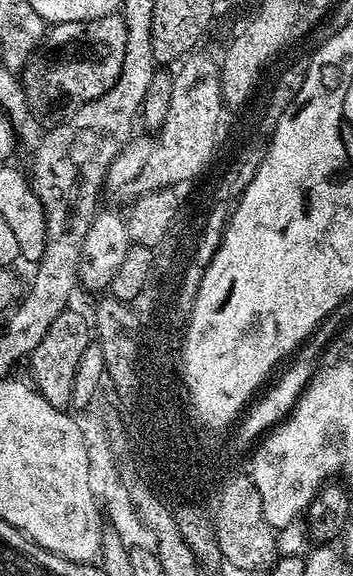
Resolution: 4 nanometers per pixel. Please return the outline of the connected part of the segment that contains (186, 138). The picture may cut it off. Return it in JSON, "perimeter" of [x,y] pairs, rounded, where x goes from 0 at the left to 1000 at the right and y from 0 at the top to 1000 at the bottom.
{"perimeter":[[[572,87],[552,89],[547,94],[524,99],[513,106],[510,116],[490,127],[493,148],[487,149],[487,177],[482,179],[482,189],[476,191],[465,212],[459,214],[453,227],[445,231],[448,243],[414,243],[405,250],[388,250],[388,247],[371,247],[346,259],[346,266],[326,274],[312,290],[312,300],[300,304],[300,326],[309,332],[323,332],[334,340],[368,340],[365,344],[388,344],[411,337],[411,333],[436,333],[448,326],[490,328],[493,319],[516,319],[524,313],[550,313],[561,304],[586,297],[584,276],[595,271],[595,260],[601,252],[601,240],[612,240],[623,224],[623,217],[632,214],[629,194],[635,196],[635,182],[629,177],[629,134],[623,130],[623,111],[615,102],[606,104],[595,97],[581,97]]]}

